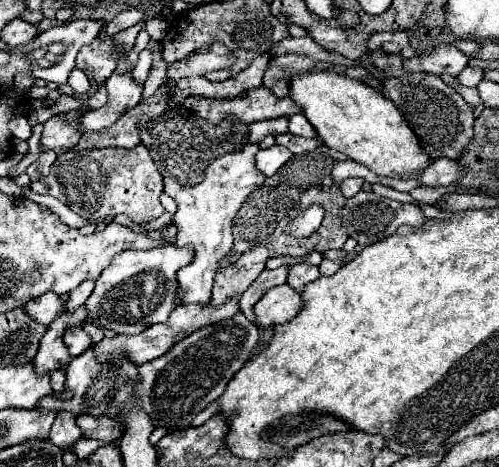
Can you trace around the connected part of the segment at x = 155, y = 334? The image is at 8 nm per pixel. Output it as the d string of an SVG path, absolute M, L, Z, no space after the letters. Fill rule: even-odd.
M235 298L235 300L227 302L227 304L221 304L221 306L211 306L211 304L209 304L209 306L197 306L197 304L177 306L177 308L171 312L171 316L169 316L167 322L163 322L163 324L153 324L153 326L149 326L145 332L141 332L141 334L137 334L137 336L115 336L115 338L111 338L111 340L109 340L109 338L103 338L101 342L93 344L97 362L101 362L101 364L107 362L107 358L109 358L111 354L123 354L123 356L125 356L127 360L131 360L135 366L141 366L141 364L145 364L145 362L151 362L151 360L159 358L159 356L163 356L173 344L177 344L177 342L181 342L183 338L191 336L193 332L201 330L201 326L213 326L213 324L217 324L217 322L223 322L223 320L233 318L233 316L239 312L237 300L239 300L239 298Z

